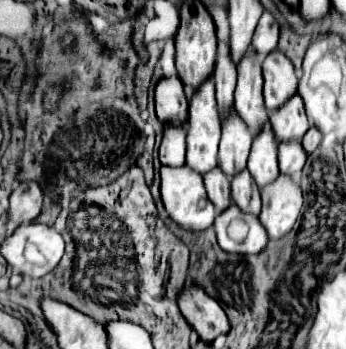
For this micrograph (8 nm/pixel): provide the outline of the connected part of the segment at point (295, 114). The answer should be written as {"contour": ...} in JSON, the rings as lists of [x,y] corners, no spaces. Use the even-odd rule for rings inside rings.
{"contour":[[[294,94],[294,98],[290,98],[290,102],[284,102],[284,106],[280,106],[280,110],[276,110],[274,114],[268,114],[268,118],[270,118],[272,130],[280,142],[300,140],[306,134],[306,130],[310,128],[300,94]]]}

